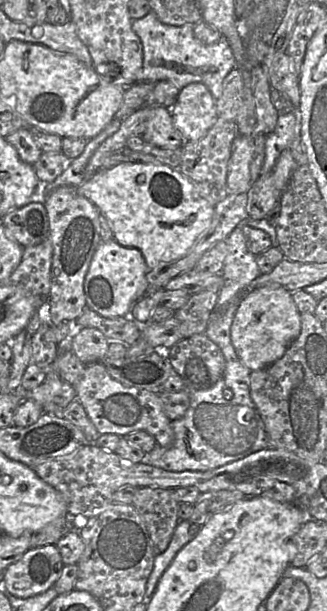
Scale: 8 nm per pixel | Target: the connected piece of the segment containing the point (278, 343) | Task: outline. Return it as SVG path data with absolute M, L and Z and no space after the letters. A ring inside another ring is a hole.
M279 284L249 290L242 296L231 325L230 337L236 354L251 372L269 366L285 354L300 334L300 314L291 292Z

